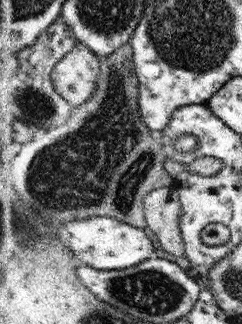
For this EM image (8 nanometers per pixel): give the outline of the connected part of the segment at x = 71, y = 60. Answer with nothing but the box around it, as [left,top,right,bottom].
[53,42,101,108]

